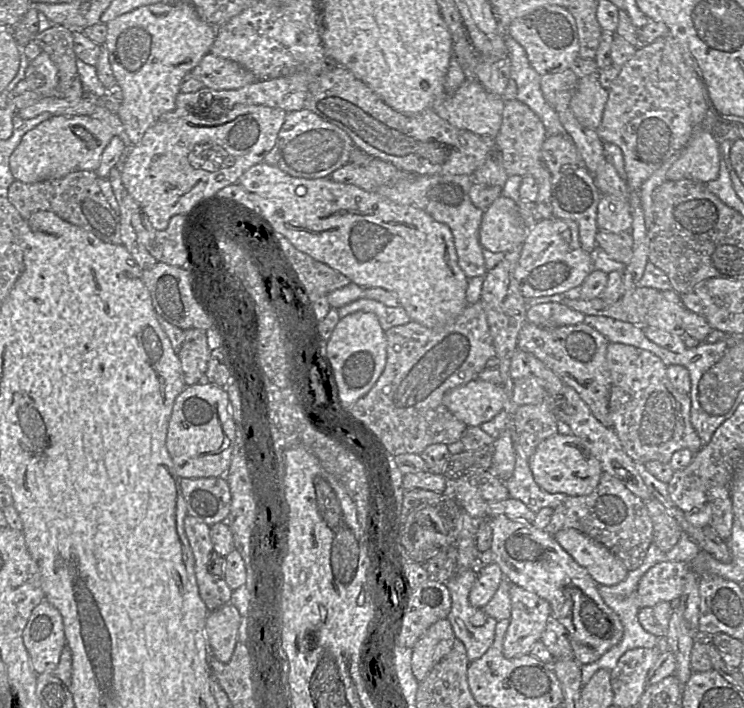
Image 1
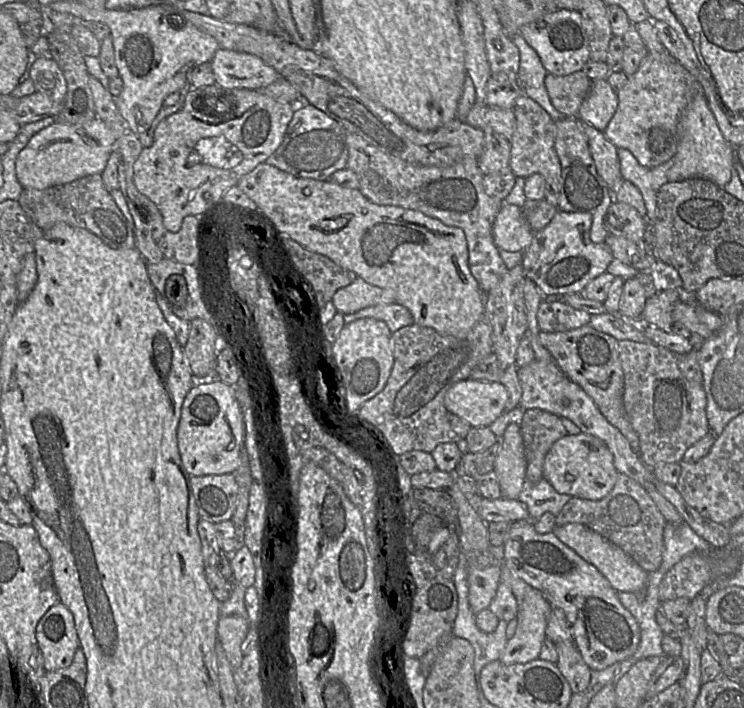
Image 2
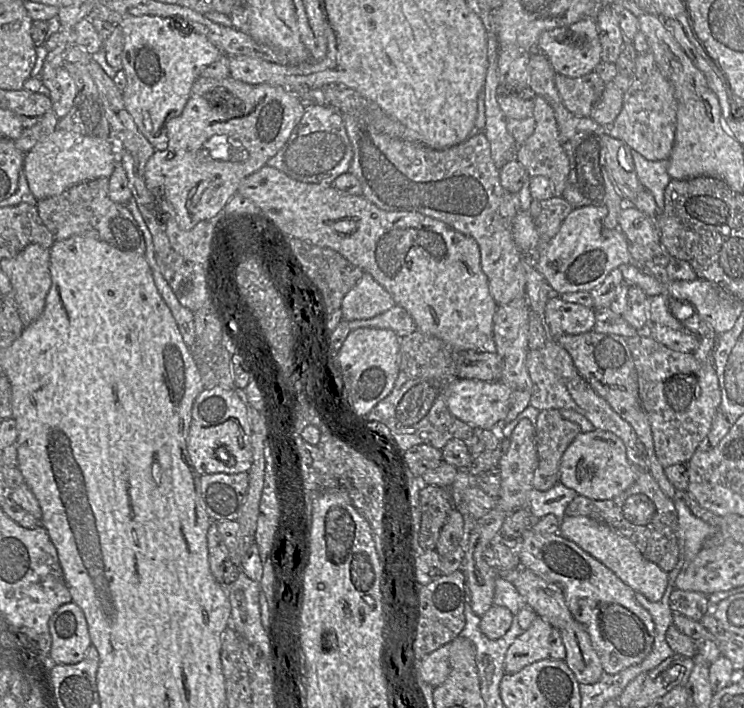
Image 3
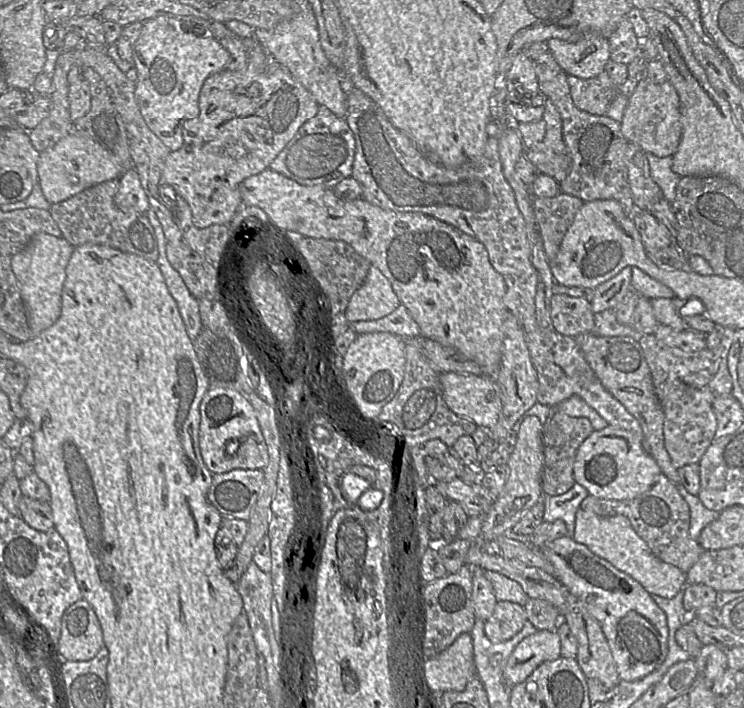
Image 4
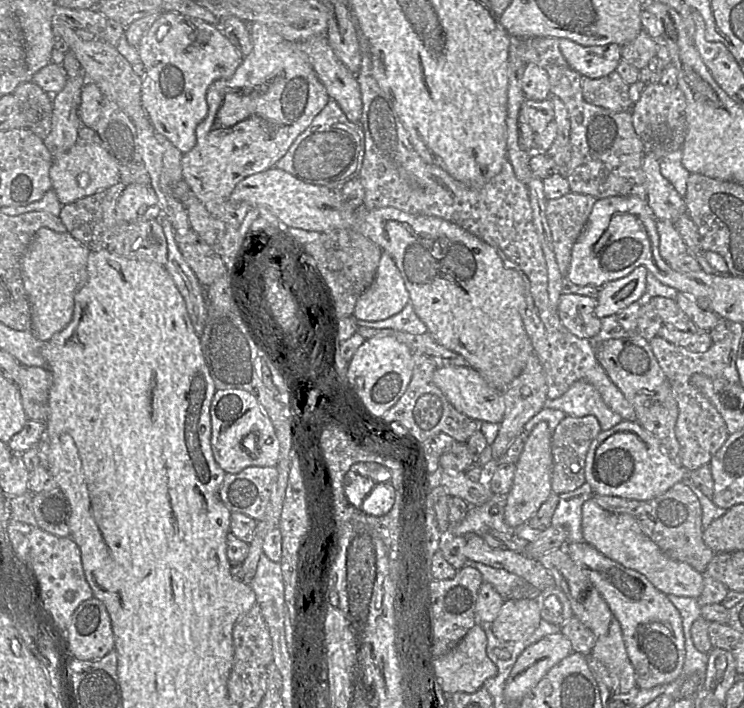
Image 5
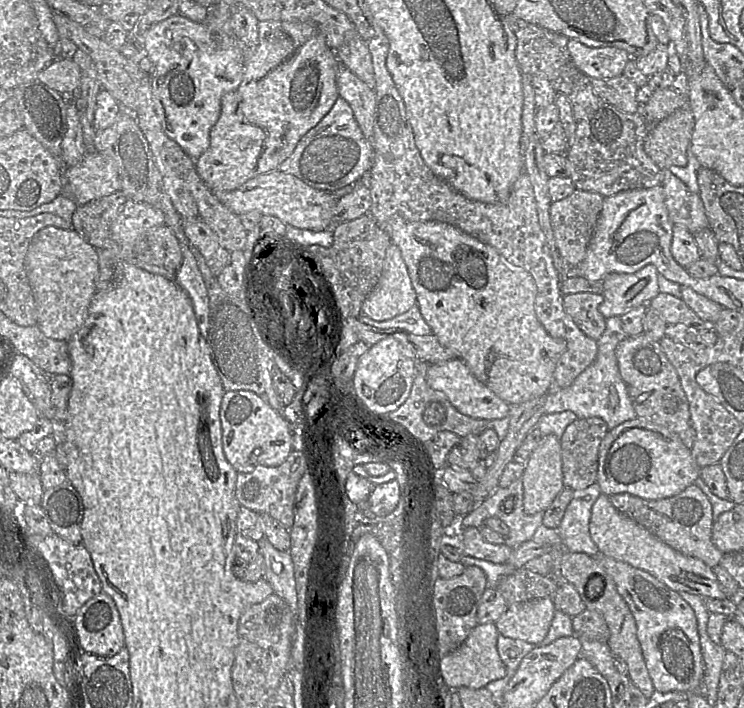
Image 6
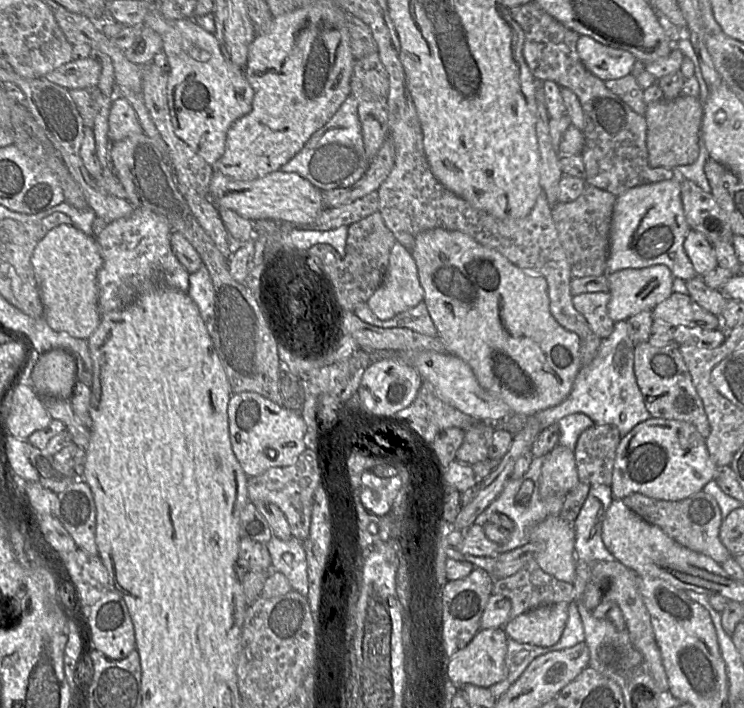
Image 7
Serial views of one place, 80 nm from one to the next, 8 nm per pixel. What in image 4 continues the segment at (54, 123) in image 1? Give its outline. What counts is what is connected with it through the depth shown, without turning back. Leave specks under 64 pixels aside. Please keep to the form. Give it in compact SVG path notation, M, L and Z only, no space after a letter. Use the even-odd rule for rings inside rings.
M72 134L40 152L37 174L43 195L51 204L67 200L87 188L119 178L121 175L110 154L100 144L88 137Z

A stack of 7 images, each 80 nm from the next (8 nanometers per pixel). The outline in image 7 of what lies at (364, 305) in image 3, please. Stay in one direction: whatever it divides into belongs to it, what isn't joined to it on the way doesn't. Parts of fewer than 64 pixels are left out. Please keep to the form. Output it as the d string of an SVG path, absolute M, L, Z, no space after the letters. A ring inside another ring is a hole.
M396 241L384 280L367 305L380 320L393 319L424 300L424 290L411 252Z

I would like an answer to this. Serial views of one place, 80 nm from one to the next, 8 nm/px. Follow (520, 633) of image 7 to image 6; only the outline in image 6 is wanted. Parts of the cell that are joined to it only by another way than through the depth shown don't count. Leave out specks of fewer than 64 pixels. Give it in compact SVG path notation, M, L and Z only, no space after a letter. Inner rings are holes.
M551 598L509 605L496 621L499 635L528 643L541 643L556 613Z

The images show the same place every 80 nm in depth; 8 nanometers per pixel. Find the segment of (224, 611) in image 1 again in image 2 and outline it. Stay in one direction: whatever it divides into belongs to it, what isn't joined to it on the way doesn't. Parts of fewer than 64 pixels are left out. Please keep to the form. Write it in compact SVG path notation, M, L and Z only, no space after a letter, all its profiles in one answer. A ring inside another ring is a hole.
M239 615L220 616L217 624L217 641L225 651L231 667L236 670L242 663L241 644L246 638L249 621Z

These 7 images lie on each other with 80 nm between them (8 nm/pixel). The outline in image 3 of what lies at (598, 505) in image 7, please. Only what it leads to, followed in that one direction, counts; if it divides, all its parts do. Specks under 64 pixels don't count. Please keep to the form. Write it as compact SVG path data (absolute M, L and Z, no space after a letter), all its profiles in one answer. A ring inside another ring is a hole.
M561 483L547 491L539 491L534 488L529 493L527 509L537 520L548 514L553 514L561 523L566 517L565 510L567 506L577 496L578 494L574 490Z

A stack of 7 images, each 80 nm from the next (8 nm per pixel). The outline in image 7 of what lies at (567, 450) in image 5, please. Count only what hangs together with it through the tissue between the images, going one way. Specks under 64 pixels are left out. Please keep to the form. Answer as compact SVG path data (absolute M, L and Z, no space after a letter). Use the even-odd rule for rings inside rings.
M595 424L581 433L574 449L579 482L611 487L621 438L619 431L610 425Z

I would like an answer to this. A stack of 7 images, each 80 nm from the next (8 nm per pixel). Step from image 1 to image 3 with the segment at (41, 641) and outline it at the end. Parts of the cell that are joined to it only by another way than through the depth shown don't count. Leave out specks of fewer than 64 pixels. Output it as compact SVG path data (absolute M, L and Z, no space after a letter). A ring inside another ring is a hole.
M74 602L61 605L48 622L51 636L51 665L76 664L84 659L91 644L87 621Z

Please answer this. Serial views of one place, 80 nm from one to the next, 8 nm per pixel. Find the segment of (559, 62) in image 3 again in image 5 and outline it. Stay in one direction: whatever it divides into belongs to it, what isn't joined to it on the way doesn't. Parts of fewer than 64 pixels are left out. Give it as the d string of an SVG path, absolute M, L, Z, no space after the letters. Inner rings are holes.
M559 38L559 48L569 66L581 76L601 78L616 71L620 61L621 46L616 43L597 46L582 46L566 38Z

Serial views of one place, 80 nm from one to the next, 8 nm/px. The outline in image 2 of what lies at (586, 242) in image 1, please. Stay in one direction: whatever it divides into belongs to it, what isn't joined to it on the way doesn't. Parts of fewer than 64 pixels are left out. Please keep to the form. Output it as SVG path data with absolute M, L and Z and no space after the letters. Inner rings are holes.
M564 117L555 122L555 150L561 164L561 179L554 204L559 211L591 214L590 240L593 243L604 242L609 235L604 227L604 219L615 198L612 190L597 172L580 119Z

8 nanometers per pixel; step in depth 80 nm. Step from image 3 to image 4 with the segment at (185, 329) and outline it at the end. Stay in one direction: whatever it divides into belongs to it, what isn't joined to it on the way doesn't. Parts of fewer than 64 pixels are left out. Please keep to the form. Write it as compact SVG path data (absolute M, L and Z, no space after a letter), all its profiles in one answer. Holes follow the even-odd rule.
M150 208L146 215L157 237L159 255L156 264L163 275L169 293L177 304L186 332L190 340L193 341L199 335L202 328L198 301L190 293L179 273L171 266L167 259L166 238L156 213Z

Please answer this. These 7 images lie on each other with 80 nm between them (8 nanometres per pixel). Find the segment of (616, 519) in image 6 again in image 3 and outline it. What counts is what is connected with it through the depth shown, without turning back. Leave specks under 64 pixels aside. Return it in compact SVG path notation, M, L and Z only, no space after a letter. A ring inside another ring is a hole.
M571 516L560 523L558 533L599 560L647 601L659 601L663 597L668 586L668 572L644 558L637 547L617 530L588 517Z

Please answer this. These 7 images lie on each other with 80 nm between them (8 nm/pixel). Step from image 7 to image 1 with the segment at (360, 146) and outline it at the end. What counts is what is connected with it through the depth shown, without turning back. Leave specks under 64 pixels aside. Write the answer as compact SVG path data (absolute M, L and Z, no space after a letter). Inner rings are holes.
M303 108L287 114L276 143L264 161L293 177L325 178L349 162L353 148L353 142L345 131Z

